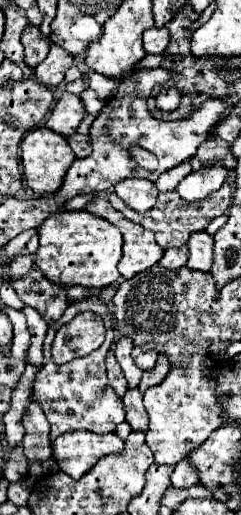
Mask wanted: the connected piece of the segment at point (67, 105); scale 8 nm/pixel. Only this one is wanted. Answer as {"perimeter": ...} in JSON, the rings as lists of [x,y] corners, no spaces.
{"perimeter":[[[65,92],[55,104],[55,108],[51,110],[51,116],[47,118],[47,128],[61,136],[71,136],[77,132],[83,116],[85,116],[85,110],[83,110],[81,98]]]}

